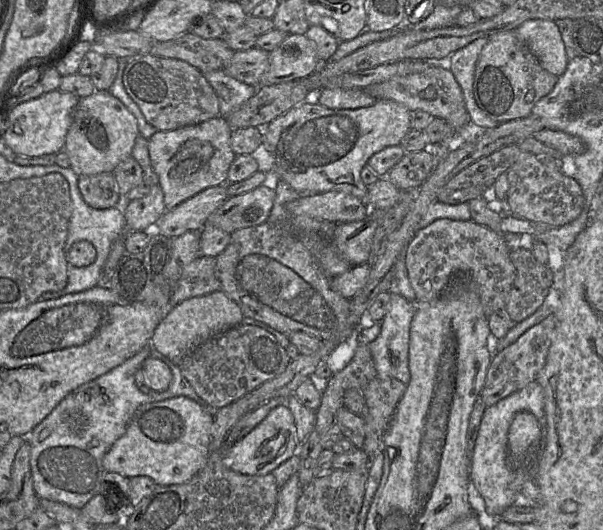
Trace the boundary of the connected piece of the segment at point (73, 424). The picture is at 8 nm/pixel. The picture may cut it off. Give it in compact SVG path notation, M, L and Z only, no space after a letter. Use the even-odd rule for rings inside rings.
M151 345L146 346L124 363L104 375L70 392L51 413L25 437L31 447L30 468L35 494L40 499L60 502L77 509L82 509L101 489L101 495L104 495L106 493L106 483L103 478L106 471L102 463L103 457L112 445L125 433L128 423L136 409L142 404L164 401L177 396L185 396L194 400L213 416L217 413L218 409L210 406L198 396L193 387L182 375L179 366L173 364ZM148 357L161 360L171 369L173 380L167 390L163 392L152 391L146 394L141 392L136 386L135 373L142 368L143 362Z

